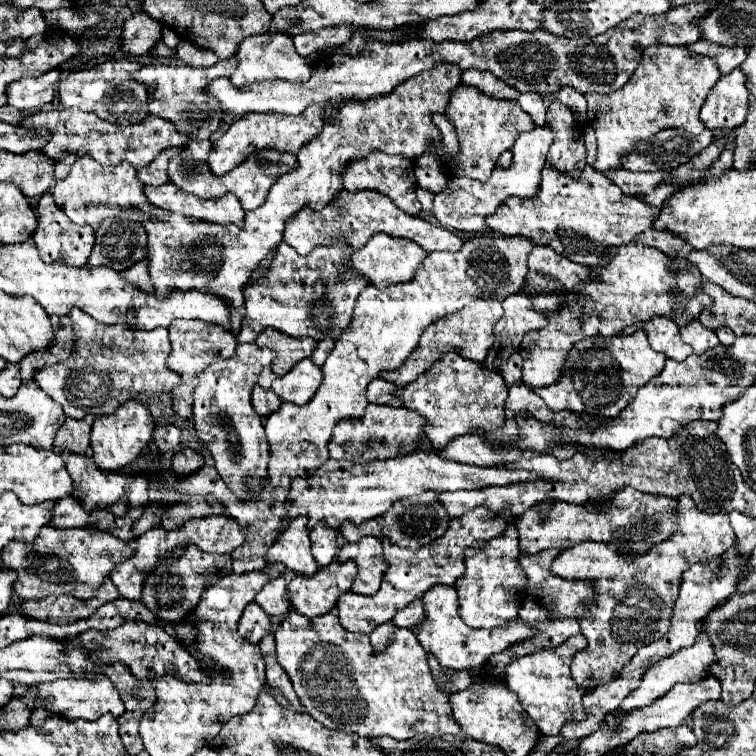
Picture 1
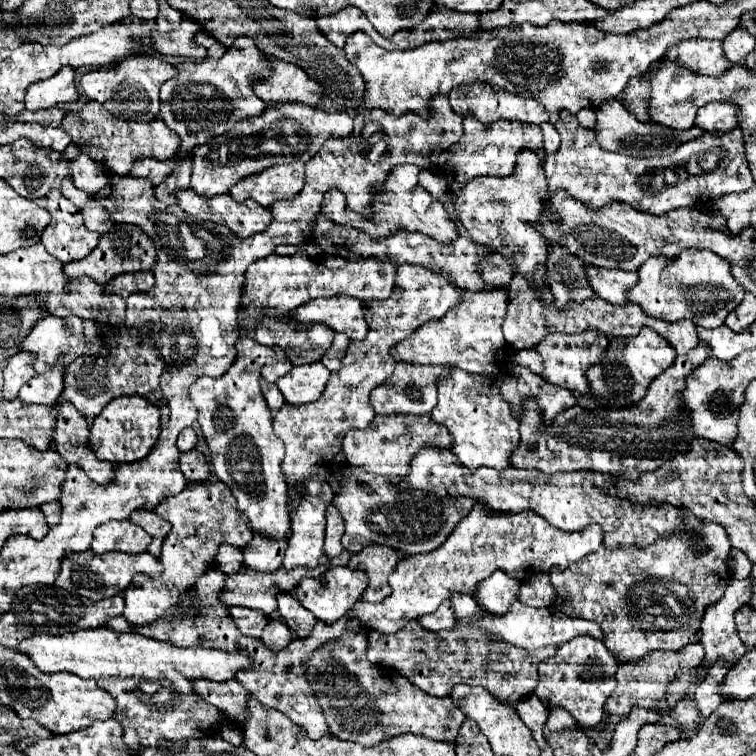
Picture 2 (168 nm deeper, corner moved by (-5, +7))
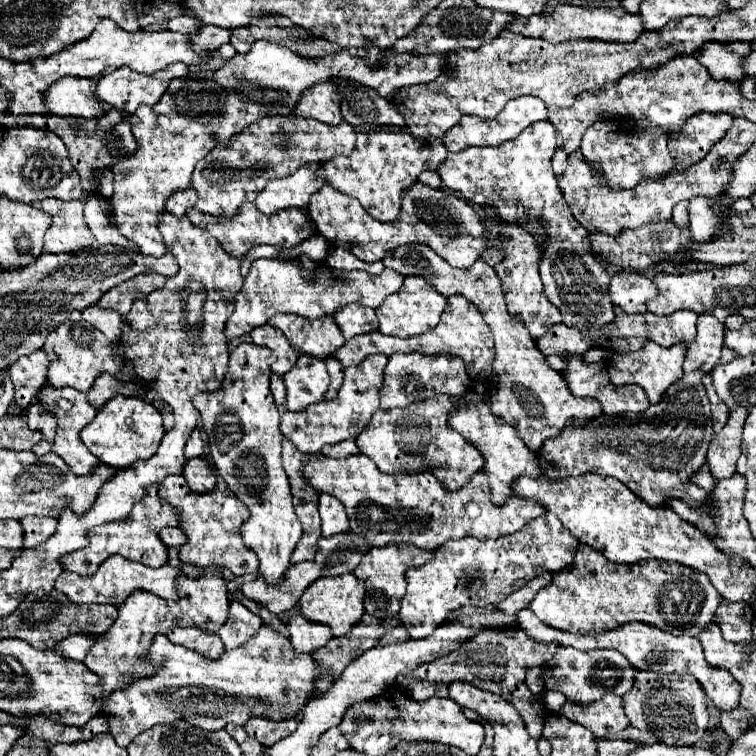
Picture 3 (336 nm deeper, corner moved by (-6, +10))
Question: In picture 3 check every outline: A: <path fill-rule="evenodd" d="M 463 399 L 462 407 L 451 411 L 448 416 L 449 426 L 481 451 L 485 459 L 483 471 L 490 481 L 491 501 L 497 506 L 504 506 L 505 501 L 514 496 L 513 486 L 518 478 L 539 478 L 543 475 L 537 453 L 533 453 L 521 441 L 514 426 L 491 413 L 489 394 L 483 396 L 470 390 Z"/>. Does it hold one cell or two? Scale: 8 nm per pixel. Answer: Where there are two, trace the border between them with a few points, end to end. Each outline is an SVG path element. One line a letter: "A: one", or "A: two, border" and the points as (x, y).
A: one

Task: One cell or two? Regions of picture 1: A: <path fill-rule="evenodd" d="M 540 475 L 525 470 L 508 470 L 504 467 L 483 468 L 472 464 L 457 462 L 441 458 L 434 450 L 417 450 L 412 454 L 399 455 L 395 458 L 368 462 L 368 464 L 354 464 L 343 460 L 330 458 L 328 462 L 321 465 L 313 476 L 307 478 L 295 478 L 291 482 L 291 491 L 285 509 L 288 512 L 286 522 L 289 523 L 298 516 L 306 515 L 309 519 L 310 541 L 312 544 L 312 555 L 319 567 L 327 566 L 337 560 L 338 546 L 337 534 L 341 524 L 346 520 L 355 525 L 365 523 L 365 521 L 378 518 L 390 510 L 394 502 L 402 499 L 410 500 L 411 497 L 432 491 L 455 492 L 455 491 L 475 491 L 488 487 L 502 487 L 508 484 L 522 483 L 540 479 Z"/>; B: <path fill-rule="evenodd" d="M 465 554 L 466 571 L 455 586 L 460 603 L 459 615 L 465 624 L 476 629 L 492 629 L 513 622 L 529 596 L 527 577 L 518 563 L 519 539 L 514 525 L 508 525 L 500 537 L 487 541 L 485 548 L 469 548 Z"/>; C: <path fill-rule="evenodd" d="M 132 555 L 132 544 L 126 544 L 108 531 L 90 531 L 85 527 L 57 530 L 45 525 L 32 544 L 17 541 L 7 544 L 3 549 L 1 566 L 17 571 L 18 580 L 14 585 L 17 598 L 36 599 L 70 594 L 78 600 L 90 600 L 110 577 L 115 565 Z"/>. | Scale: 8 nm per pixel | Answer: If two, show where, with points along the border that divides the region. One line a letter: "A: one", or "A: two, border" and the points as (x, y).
A: two, border (310, 529), (318, 522), (323, 522), (337, 529)
B: one
C: one

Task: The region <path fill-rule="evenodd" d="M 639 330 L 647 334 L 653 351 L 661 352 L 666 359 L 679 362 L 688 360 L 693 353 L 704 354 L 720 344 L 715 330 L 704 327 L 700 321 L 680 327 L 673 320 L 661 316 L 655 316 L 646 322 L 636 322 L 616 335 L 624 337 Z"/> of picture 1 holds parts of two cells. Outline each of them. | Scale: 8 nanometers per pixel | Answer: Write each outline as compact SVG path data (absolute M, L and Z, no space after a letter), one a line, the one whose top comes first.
M655 316L646 322L636 322L616 335L624 337L639 330L647 334L653 351L661 352L666 359L684 362L694 353L692 346L681 338L680 326L673 320L661 316Z
M694 321L684 327L680 327L681 338L692 346L694 354L700 355L715 348L720 344L719 337L715 330L704 327L700 321Z

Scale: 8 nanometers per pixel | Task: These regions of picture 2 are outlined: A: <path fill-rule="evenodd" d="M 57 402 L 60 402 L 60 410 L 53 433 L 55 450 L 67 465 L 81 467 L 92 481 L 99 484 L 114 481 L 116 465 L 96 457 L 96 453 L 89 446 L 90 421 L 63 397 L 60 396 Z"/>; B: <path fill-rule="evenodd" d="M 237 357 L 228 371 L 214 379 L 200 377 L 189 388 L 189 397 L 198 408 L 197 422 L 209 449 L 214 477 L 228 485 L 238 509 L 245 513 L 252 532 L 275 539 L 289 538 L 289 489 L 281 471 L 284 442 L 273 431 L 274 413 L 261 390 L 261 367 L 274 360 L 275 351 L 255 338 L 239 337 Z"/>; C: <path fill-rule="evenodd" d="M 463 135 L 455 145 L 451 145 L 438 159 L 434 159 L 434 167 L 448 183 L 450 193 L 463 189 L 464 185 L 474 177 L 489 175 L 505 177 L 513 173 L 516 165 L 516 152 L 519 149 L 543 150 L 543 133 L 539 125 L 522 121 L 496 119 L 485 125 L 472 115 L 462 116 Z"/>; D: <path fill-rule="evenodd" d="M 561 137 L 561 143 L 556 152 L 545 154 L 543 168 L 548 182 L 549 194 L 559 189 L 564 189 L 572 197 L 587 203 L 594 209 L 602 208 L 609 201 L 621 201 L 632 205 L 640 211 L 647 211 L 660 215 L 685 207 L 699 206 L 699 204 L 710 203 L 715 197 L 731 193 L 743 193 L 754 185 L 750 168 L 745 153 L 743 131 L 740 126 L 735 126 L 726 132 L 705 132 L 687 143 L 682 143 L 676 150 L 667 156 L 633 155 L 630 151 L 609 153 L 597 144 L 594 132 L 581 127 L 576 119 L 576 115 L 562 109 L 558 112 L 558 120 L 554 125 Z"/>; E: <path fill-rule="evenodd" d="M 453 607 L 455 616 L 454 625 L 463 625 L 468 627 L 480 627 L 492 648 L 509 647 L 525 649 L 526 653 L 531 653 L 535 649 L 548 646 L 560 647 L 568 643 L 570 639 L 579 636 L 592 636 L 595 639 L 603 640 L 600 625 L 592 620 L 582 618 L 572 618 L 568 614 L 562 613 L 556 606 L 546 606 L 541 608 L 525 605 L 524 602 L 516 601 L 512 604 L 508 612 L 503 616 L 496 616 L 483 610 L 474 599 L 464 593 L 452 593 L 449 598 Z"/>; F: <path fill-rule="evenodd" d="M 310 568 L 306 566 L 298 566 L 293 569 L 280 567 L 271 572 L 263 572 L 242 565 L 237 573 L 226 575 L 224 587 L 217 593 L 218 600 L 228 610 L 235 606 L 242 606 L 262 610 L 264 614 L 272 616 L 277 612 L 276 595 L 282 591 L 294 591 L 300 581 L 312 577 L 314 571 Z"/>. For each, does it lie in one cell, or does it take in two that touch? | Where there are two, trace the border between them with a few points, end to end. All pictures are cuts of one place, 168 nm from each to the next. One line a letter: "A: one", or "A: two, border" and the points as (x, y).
A: one
B: one
C: one
D: one
E: one
F: one

